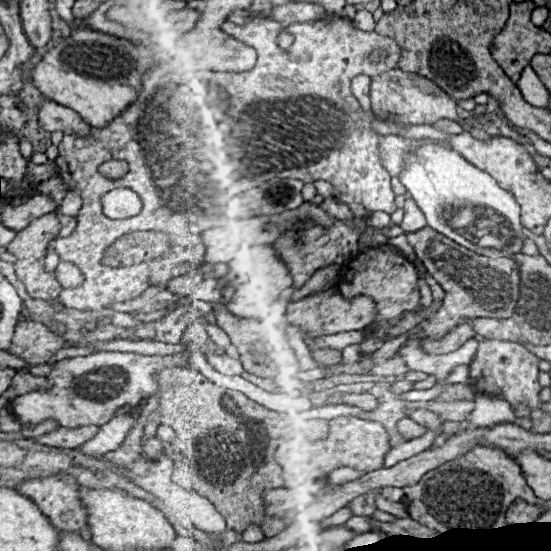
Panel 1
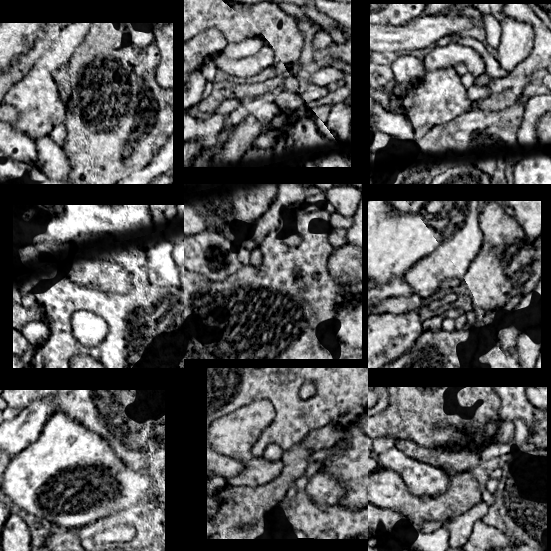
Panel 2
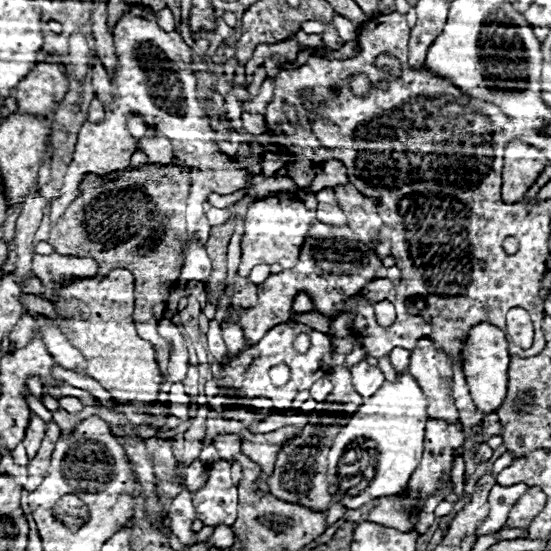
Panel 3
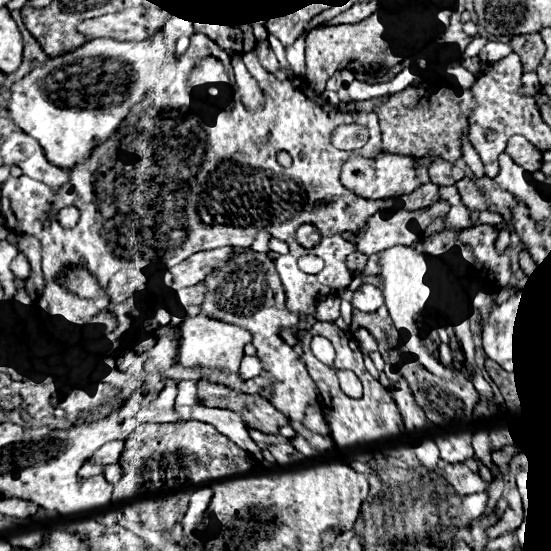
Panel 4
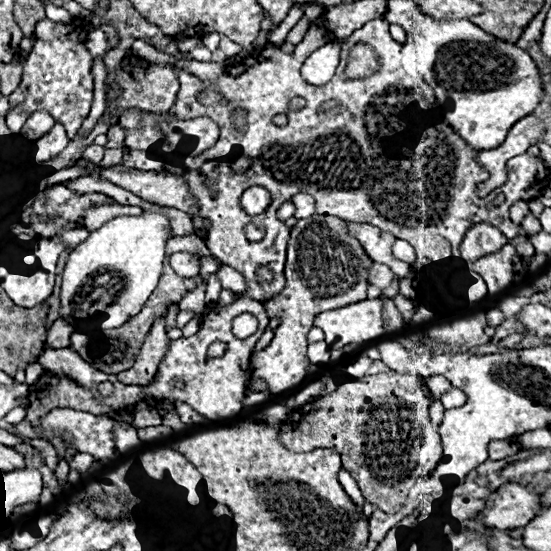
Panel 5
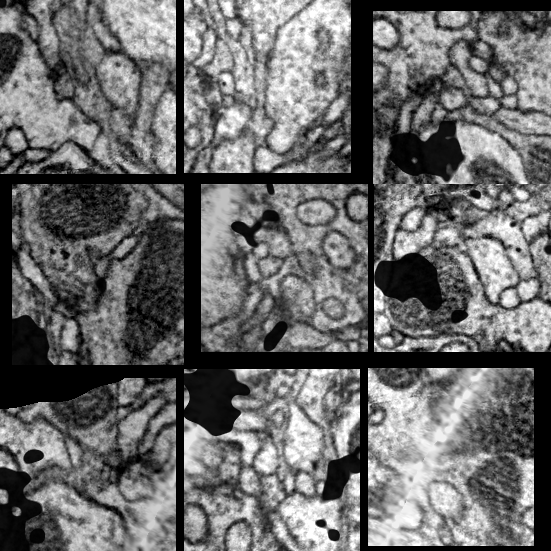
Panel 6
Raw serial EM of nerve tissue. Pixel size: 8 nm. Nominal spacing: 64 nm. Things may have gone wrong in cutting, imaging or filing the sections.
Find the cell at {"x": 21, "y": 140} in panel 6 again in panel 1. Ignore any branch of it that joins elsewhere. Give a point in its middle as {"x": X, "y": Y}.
{"x": 112, "y": 435}

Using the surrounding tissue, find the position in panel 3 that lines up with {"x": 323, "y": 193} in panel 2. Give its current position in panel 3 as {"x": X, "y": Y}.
{"x": 353, "y": 358}

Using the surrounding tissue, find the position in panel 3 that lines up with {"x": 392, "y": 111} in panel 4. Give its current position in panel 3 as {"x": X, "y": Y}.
{"x": 550, "y": 369}

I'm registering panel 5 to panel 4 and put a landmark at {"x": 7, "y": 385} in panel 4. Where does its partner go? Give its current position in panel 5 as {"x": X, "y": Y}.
{"x": 543, "y": 300}

